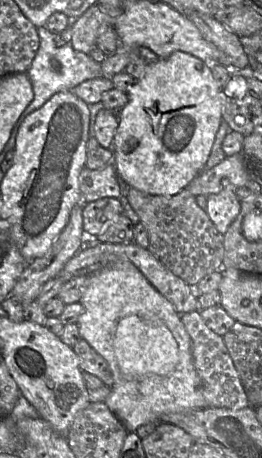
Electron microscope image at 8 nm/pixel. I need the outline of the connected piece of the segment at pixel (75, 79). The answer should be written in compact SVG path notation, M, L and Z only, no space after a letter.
M45 26L38 27L37 32L40 38L39 49L27 70L32 83L34 98L21 115L18 123L21 123L27 115L42 107L54 94L62 91L72 91L86 80L103 77L101 64L92 59L89 54L75 50L71 42L67 42L62 47L57 47L55 35L60 34L52 33Z

